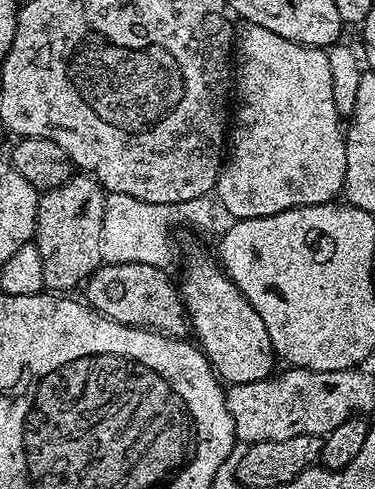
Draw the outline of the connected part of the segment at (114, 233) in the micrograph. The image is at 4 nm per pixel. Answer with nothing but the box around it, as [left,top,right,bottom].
[101,193,217,269]

